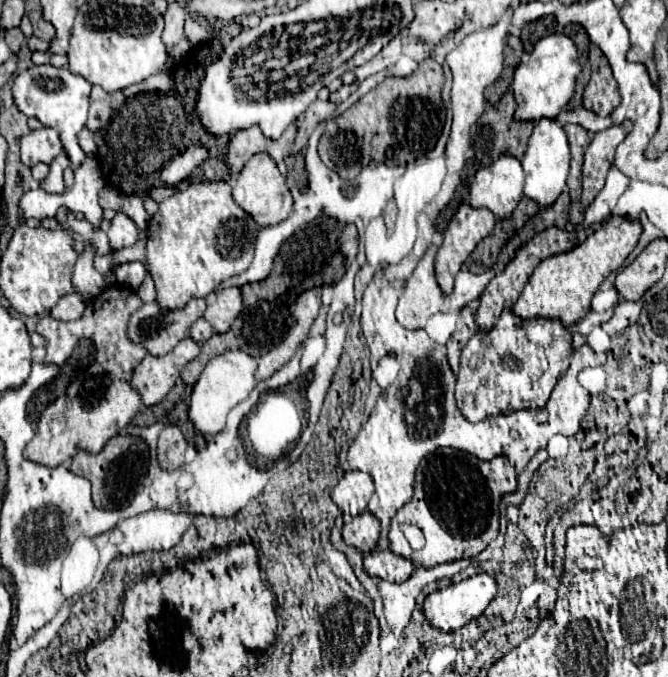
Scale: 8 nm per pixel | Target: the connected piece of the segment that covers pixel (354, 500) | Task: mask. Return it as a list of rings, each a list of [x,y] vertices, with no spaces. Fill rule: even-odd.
[[[349,471],[331,491],[331,499],[343,513],[359,515],[367,509],[367,503],[373,495],[375,487],[369,473],[363,471]]]

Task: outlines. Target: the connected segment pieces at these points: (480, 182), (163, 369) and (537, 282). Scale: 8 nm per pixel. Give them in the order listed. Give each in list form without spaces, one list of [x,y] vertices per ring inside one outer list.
[[[501,155],[495,163],[477,171],[471,183],[471,205],[487,207],[497,217],[509,217],[523,197],[525,173],[521,161]]]
[[[183,339],[171,353],[163,357],[147,355],[133,373],[131,385],[139,391],[147,407],[159,403],[175,385],[181,375],[181,369],[199,355],[199,343],[193,339]]]
[[[611,215],[603,227],[587,237],[581,245],[575,249],[569,249],[567,253],[551,255],[543,259],[533,275],[529,277],[523,293],[519,295],[517,303],[513,305],[515,315],[523,319],[531,317],[549,317],[549,319],[561,319],[565,325],[573,325],[579,319],[585,317],[585,313],[591,307],[591,297],[595,295],[597,287],[605,281],[605,277],[613,271],[617,271],[627,255],[635,249],[639,235],[641,235],[641,223],[637,219]]]

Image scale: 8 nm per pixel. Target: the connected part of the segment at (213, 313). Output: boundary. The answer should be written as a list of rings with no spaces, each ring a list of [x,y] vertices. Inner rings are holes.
[[[227,287],[215,293],[203,317],[213,325],[217,333],[225,333],[231,327],[231,321],[235,321],[235,317],[241,313],[241,309],[243,297],[239,287]]]

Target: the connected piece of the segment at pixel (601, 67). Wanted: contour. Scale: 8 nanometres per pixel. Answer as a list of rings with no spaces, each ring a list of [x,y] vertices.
[[[591,45],[589,49],[589,65],[591,81],[585,87],[583,105],[601,117],[607,117],[621,103],[621,95],[617,89],[617,81],[613,79],[609,61],[597,45]]]

